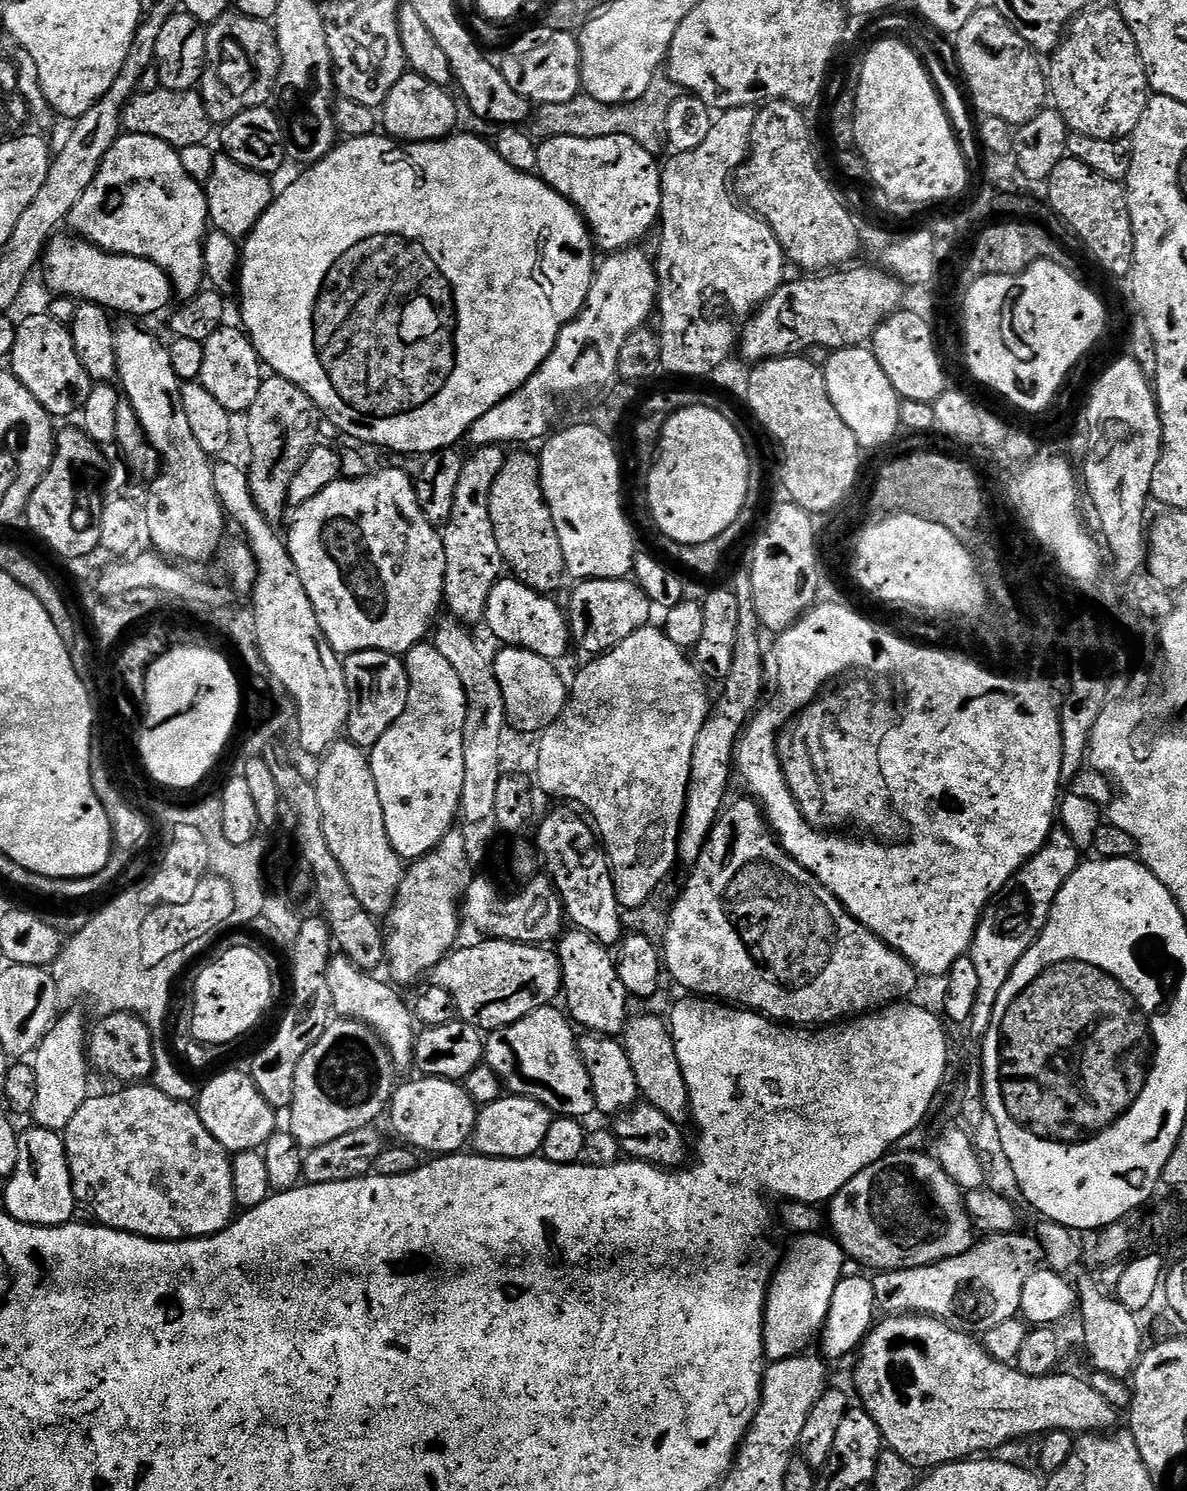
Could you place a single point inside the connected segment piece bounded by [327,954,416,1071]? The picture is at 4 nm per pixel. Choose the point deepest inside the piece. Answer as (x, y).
(354, 994)

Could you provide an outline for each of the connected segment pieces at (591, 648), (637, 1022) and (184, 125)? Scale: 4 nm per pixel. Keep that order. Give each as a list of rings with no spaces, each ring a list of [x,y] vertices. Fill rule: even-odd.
[[[598,578],[581,580],[575,585],[572,597],[566,603],[566,615],[570,629],[570,640],[588,654],[603,654],[614,646],[626,642],[630,634],[649,627],[648,620],[654,613],[650,598],[636,585],[635,579]]]
[[[633,1015],[622,1033],[622,1043],[628,1051],[630,1066],[634,1066],[634,1078],[638,1078],[643,1103],[654,1106],[654,1110],[662,1110],[662,1114],[675,1124],[687,1125],[690,1120],[690,1094],[678,1062],[676,1044],[672,1041],[671,1027],[656,1016]]]
[[[160,87],[153,92],[137,91],[124,106],[122,128],[125,133],[133,132],[150,138],[158,138],[171,148],[208,144],[208,135],[214,132],[214,125],[208,116],[204,99],[196,90],[170,90]]]

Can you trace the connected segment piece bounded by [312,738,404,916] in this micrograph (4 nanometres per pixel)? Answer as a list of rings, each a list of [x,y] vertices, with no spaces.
[[[341,738],[324,752],[317,764],[319,766],[312,781],[322,811],[322,828],[326,843],[336,857],[336,861],[340,863],[342,872],[344,872],[358,902],[373,916],[387,915],[389,909],[395,904],[396,892],[403,880],[404,862],[391,846],[389,834],[386,833],[382,804],[374,784],[367,753],[351,741]]]

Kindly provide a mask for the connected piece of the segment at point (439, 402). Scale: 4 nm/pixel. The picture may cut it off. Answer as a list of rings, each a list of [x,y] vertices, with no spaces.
[[[377,134],[366,138],[345,139],[337,143],[336,147],[326,153],[316,164],[305,167],[304,173],[281,196],[279,193],[273,199],[268,212],[262,214],[254,231],[243,241],[242,259],[239,263],[238,295],[240,294],[240,316],[244,319],[242,327],[252,339],[252,344],[256,347],[261,361],[275,375],[294,382],[294,386],[303,390],[316,404],[322,416],[334,422],[345,437],[353,436],[354,439],[361,440],[364,444],[377,444],[380,448],[389,448],[392,452],[405,452],[408,456],[420,456],[419,458],[427,457],[433,452],[441,452],[443,448],[459,445],[459,440],[465,439],[468,429],[474,426],[474,422],[478,422],[478,418],[482,418],[482,414],[486,414],[486,410],[498,406],[498,402],[502,402],[510,394],[518,391],[540,369],[542,362],[546,362],[550,350],[554,350],[558,342],[558,334],[564,325],[570,323],[584,309],[584,303],[590,294],[592,278],[596,275],[598,267],[598,256],[594,251],[594,237],[584,217],[580,215],[580,211],[565,196],[558,194],[549,184],[545,184],[539,175],[520,172],[509,163],[504,162],[489,141],[487,144],[486,141],[479,140],[476,136],[458,135],[451,134],[436,141],[401,143],[387,134]]]

